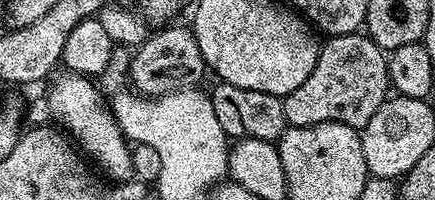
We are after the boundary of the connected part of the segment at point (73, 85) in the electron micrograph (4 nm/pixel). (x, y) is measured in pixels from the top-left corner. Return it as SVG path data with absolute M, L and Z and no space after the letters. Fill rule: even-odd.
M78 75L63 76L67 77L61 78L52 87L51 94L47 97L47 105L51 108L52 115L60 121L58 124L68 134L70 134L69 132L72 133L70 136L73 138L74 144L100 170L103 168L104 171L102 170L102 172L112 182L122 183L132 180L132 146L129 144L127 138L123 136L119 124L115 122L115 114L112 113L110 104L106 100L103 102L103 97L99 94L98 87L95 86L96 82L90 77L80 77Z

